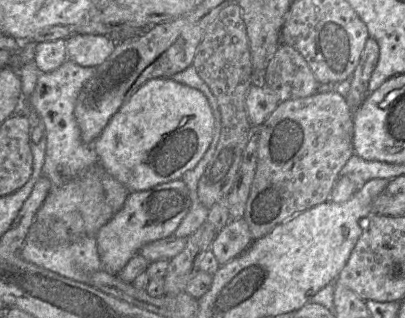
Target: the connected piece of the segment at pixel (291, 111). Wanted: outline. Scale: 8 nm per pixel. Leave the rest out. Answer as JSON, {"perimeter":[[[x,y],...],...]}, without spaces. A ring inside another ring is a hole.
{"perimeter":[[[336,89],[281,101],[259,127],[257,168],[244,213],[253,241],[264,237],[294,214],[327,202],[341,169],[354,154],[353,111]]]}

